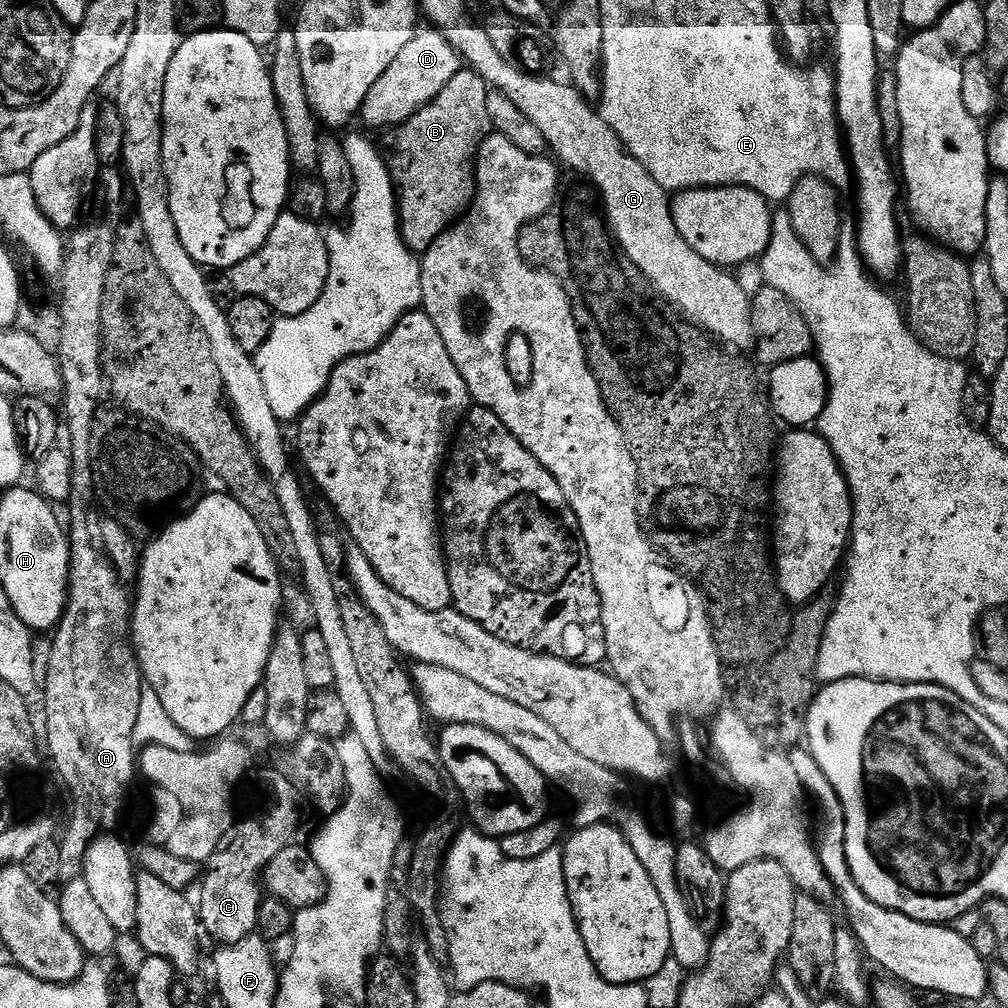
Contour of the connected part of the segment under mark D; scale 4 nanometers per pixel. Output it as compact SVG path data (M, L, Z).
M435 26L421 27L402 46L402 51L398 53L398 58L386 66L386 74L370 86L370 94L362 102L358 113L359 123L364 123L368 128L388 128L394 130L407 122L419 108L426 106L454 78L454 74L462 71L462 61L460 55L450 46L450 42L444 33Z

